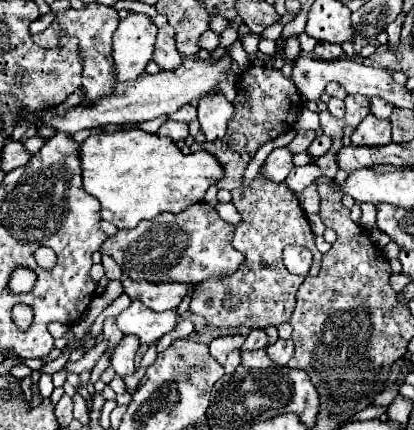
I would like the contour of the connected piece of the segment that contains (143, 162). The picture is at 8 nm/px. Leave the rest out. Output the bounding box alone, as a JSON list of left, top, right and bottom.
[80,128,222,228]

